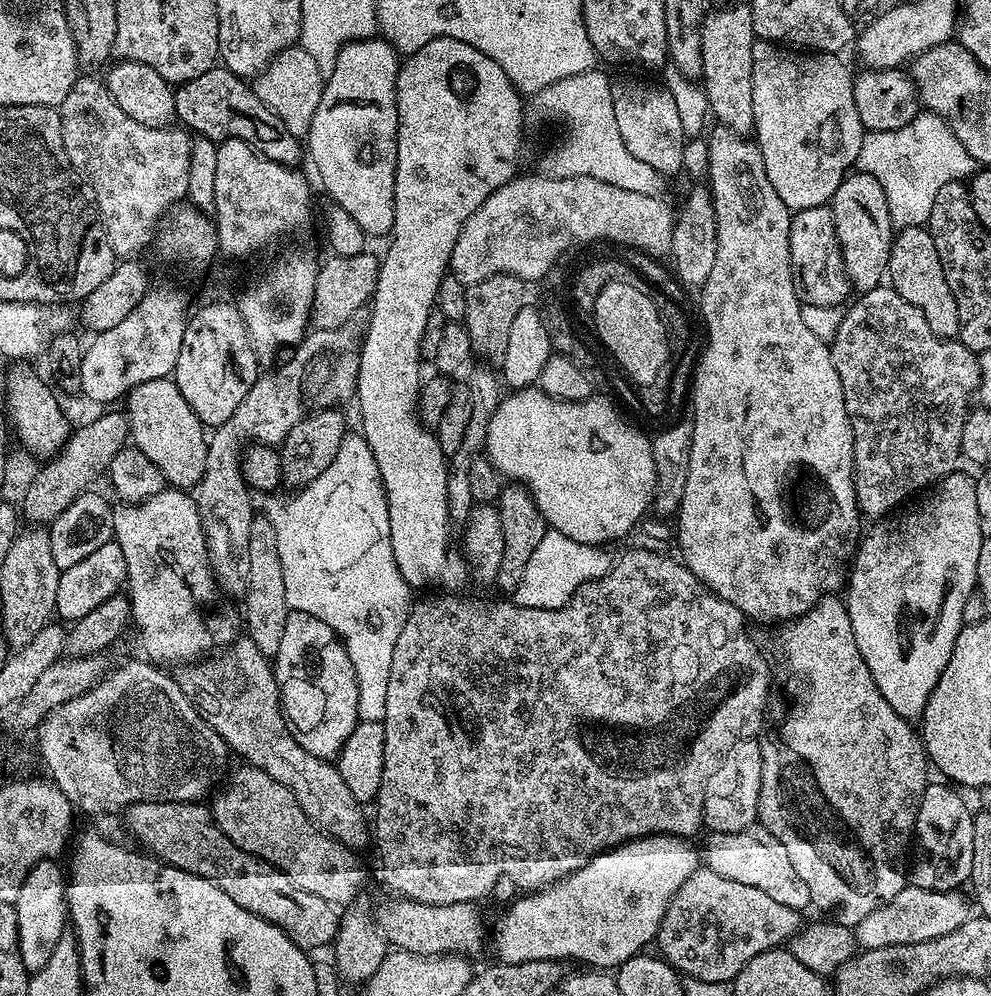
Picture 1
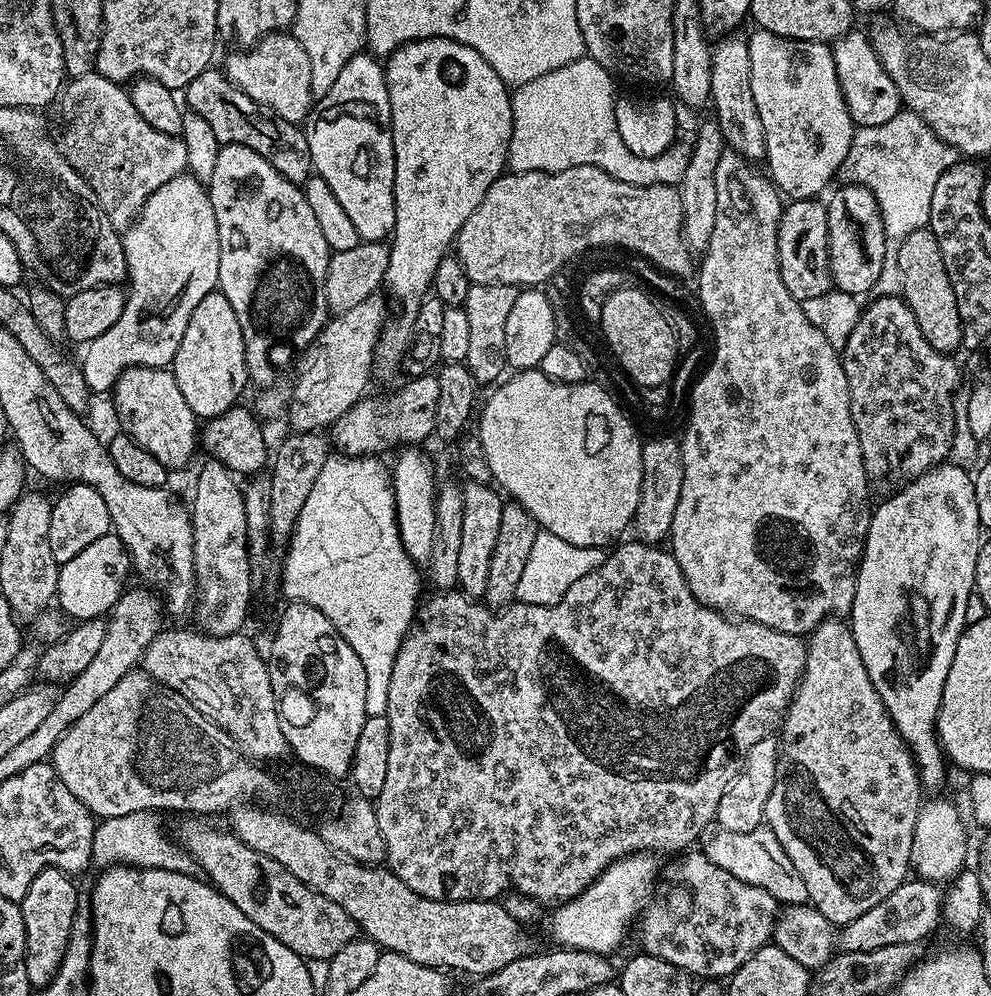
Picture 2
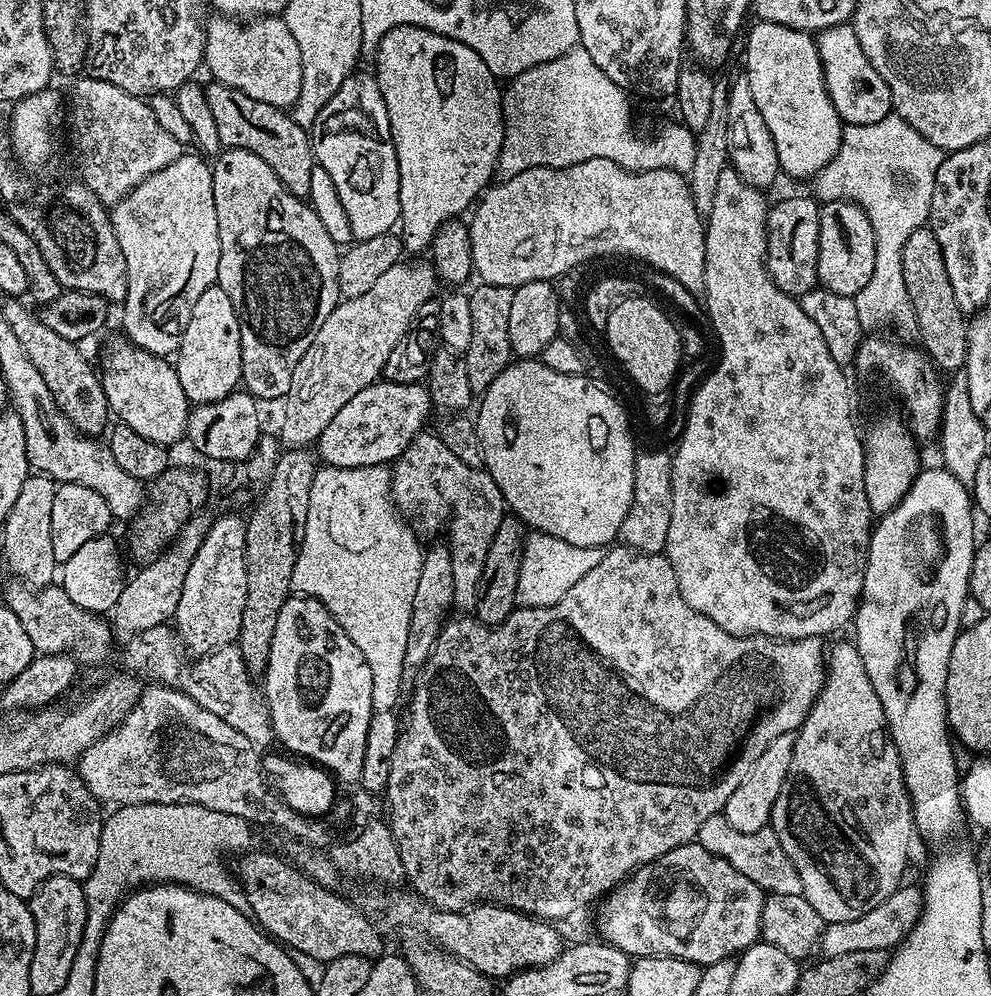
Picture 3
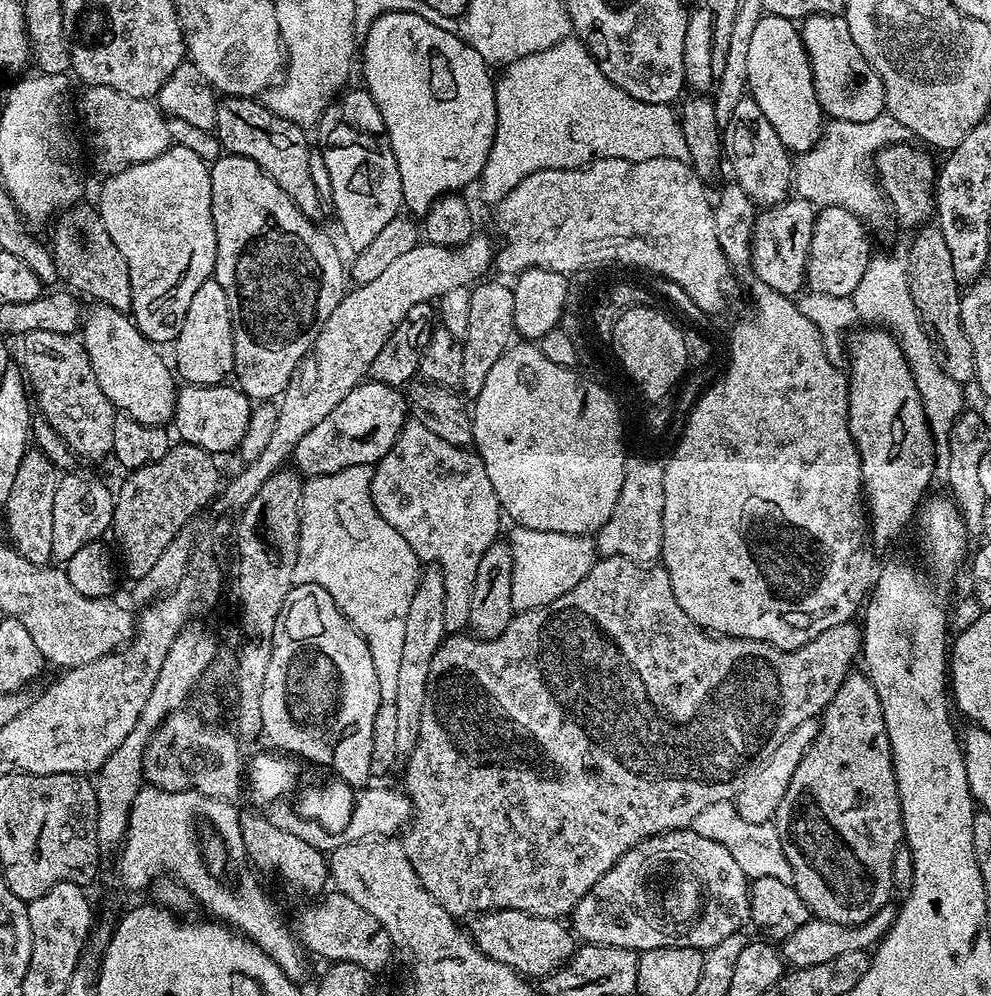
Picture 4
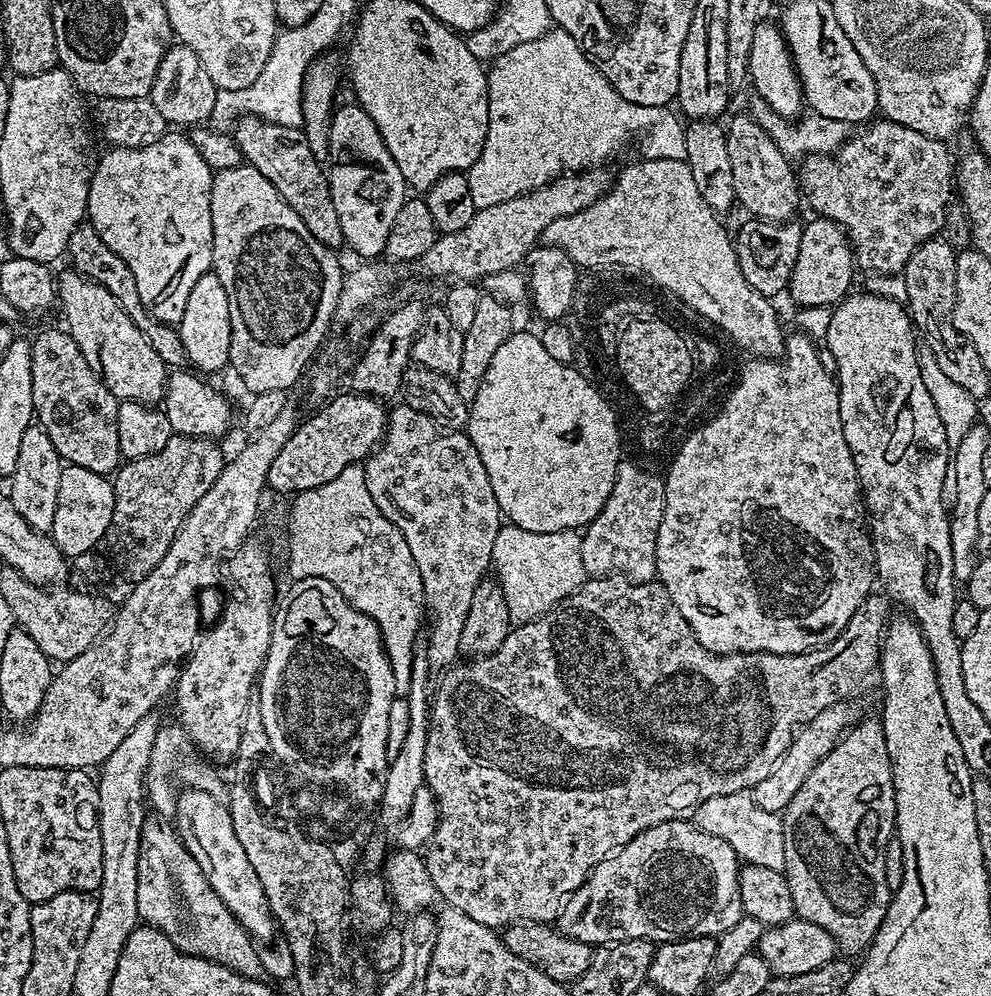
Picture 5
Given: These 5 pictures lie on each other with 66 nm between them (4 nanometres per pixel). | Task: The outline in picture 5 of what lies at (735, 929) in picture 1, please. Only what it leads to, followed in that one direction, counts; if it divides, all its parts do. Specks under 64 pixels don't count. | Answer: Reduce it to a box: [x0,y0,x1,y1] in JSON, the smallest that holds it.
[558,819,745,946]

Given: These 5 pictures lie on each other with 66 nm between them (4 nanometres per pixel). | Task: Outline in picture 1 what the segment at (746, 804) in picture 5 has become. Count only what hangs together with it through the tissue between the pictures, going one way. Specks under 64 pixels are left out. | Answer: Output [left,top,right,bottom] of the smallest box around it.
[702,826,811,910]

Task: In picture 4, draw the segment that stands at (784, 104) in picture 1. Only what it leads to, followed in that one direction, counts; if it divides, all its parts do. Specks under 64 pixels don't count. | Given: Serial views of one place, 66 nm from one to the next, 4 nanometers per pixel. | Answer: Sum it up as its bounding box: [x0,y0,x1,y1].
[747,14,822,153]

